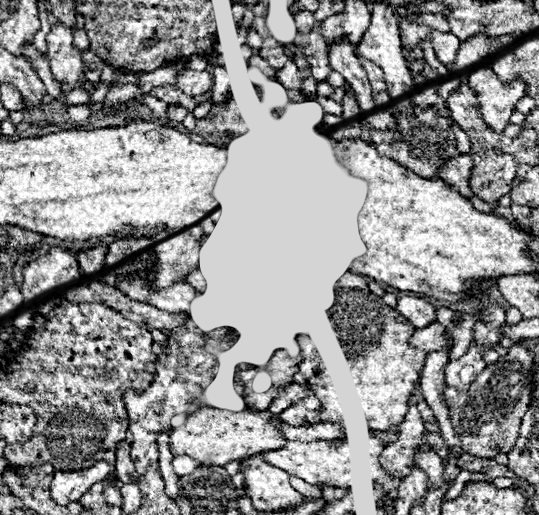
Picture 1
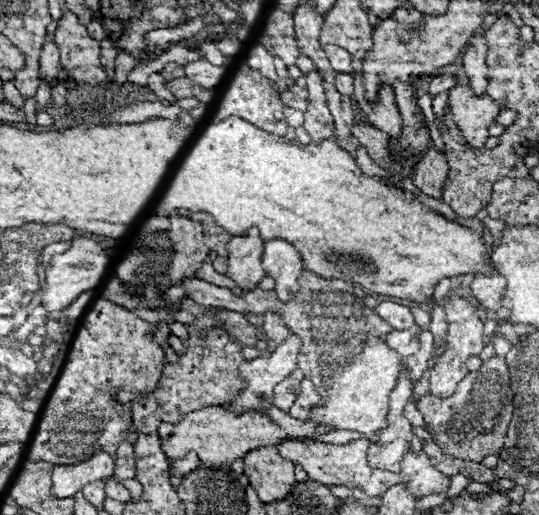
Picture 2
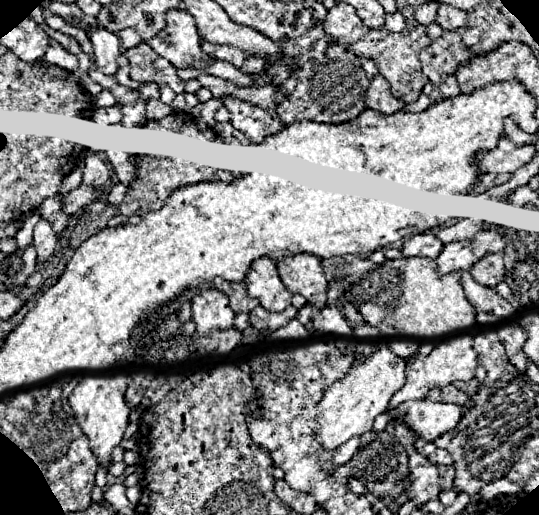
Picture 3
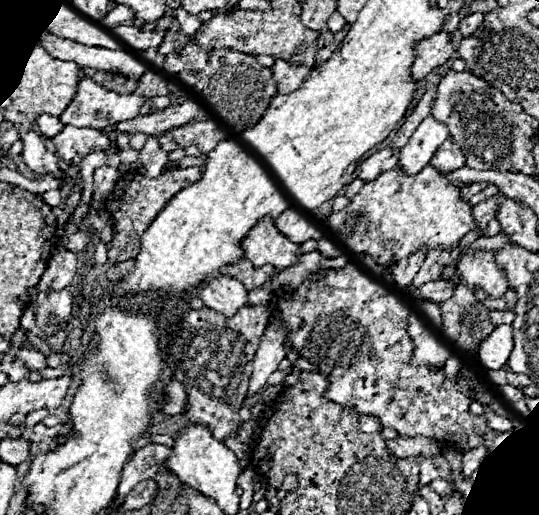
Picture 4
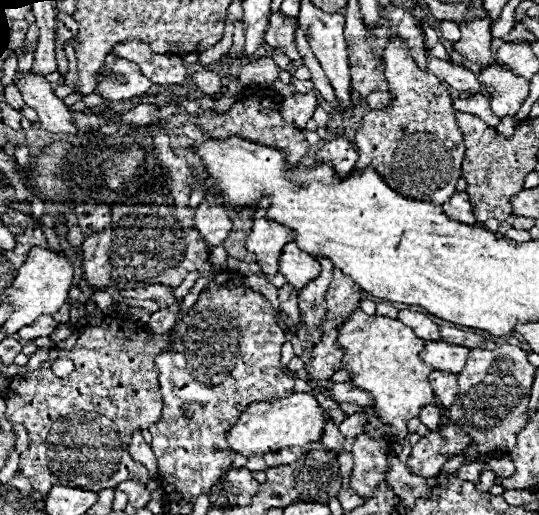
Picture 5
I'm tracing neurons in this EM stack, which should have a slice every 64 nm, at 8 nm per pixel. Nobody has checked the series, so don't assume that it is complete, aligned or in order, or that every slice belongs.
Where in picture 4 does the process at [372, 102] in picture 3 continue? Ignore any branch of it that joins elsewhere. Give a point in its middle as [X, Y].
[289, 78]

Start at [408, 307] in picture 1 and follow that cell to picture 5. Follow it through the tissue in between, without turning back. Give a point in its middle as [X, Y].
[425, 329]

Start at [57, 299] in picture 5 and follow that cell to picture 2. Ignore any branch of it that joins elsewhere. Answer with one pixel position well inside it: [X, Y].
[84, 267]

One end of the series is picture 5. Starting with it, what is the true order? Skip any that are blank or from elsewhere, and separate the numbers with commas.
5, 4, 3, 1, 2

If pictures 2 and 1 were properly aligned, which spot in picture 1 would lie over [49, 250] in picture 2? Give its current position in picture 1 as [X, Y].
[25, 257]

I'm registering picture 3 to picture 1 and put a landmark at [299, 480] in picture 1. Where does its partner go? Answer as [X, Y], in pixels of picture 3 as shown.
[436, 395]

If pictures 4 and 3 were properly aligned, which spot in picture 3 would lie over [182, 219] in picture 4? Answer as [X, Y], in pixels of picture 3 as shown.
[202, 209]

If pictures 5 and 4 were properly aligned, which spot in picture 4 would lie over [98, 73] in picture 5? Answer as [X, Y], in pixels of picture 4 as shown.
[35, 333]

